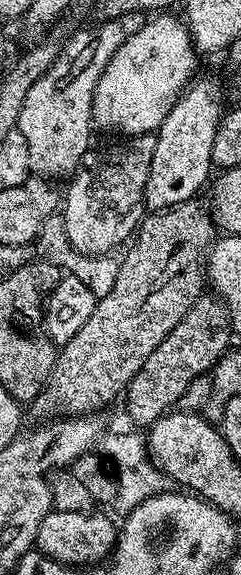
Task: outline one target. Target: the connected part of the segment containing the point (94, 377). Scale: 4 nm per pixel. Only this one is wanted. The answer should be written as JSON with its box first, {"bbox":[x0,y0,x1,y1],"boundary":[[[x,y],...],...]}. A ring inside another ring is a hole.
{"bbox":[28,198,216,421],"boundary":[[[192,198],[163,211],[150,211],[138,224],[132,242],[125,248],[126,256],[121,256],[116,282],[106,295],[97,300],[91,317],[80,331],[67,343],[61,344],[58,360],[54,363],[54,374],[46,384],[46,390],[28,405],[29,418],[31,415],[37,421],[50,421],[55,417],[81,417],[98,413],[101,407],[125,392],[132,377],[140,373],[140,365],[148,361],[152,349],[156,349],[156,345],[160,345],[160,341],[164,341],[164,337],[176,329],[184,313],[188,313],[192,304],[202,298],[202,283],[207,282],[206,256],[216,242],[216,228],[209,206],[205,202],[198,202],[197,198]]]}

